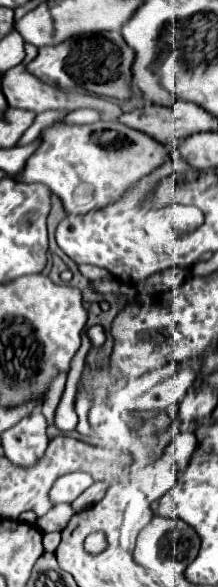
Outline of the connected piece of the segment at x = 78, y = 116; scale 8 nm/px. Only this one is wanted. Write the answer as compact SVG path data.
M78 109L78 111L72 111L64 121L66 123L94 123L94 121L100 121L100 113L96 113L94 109Z

